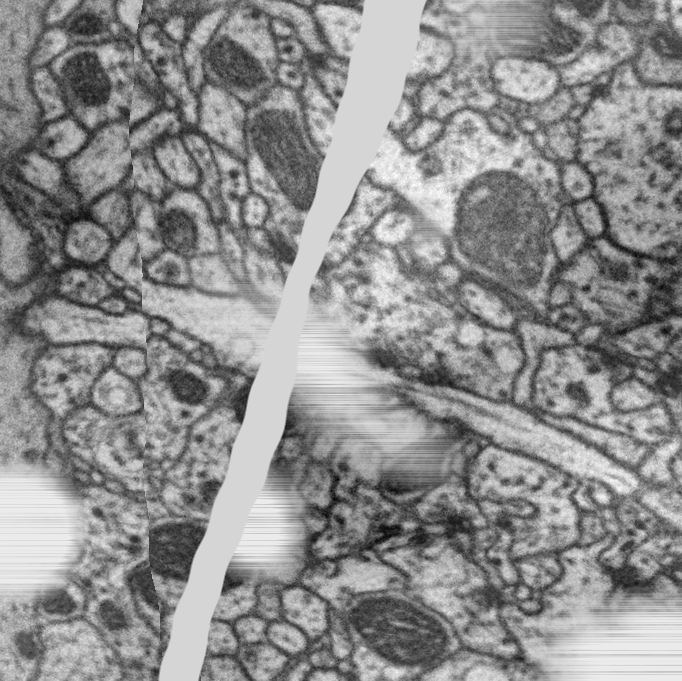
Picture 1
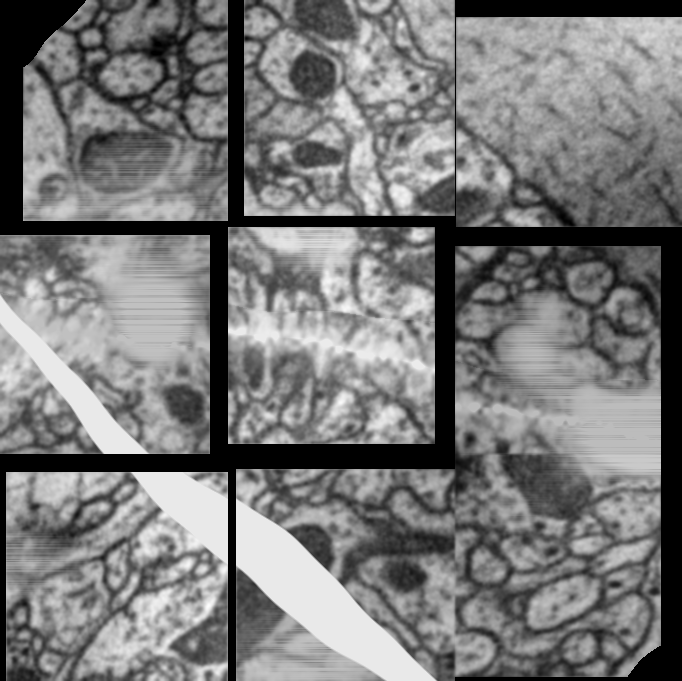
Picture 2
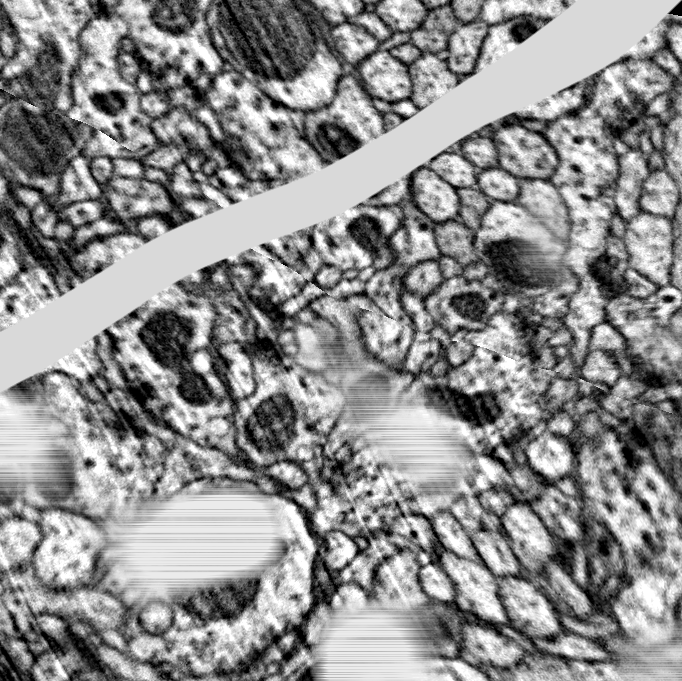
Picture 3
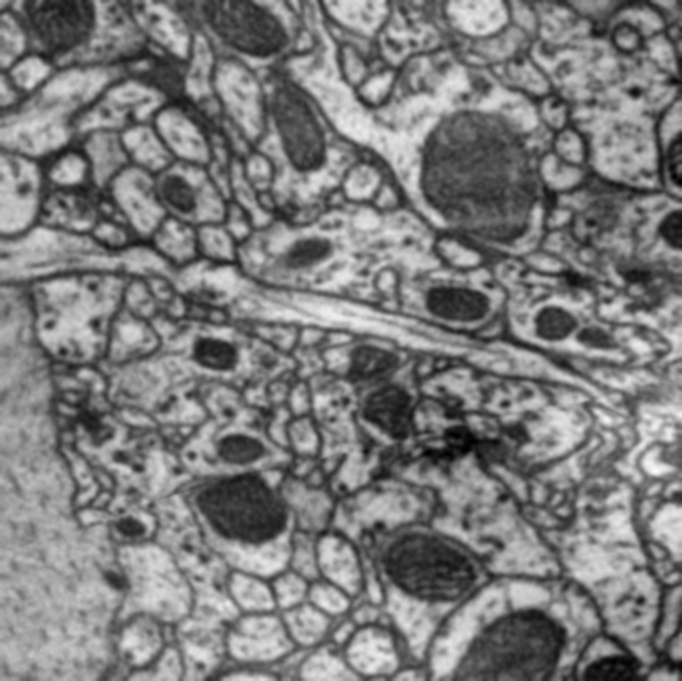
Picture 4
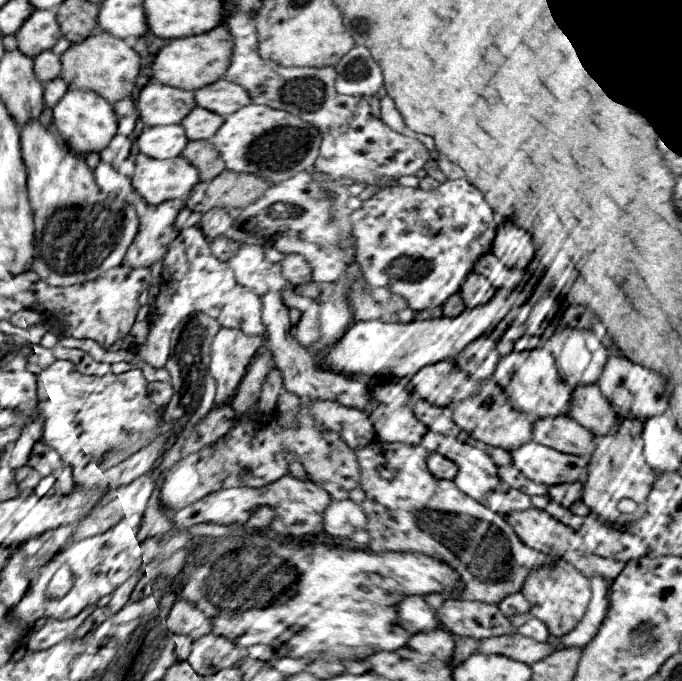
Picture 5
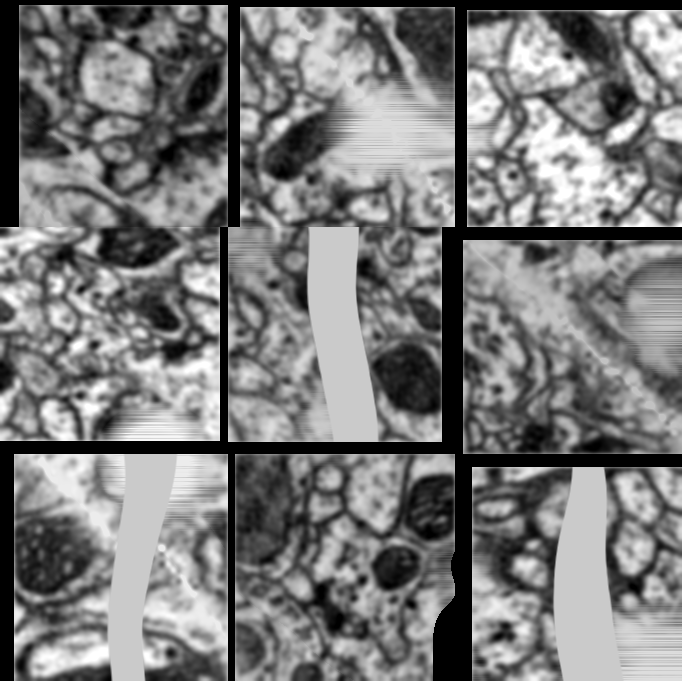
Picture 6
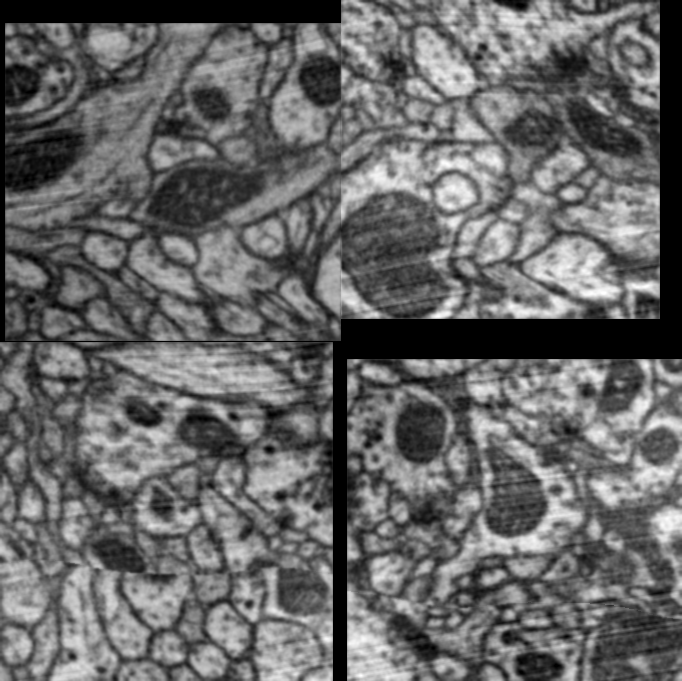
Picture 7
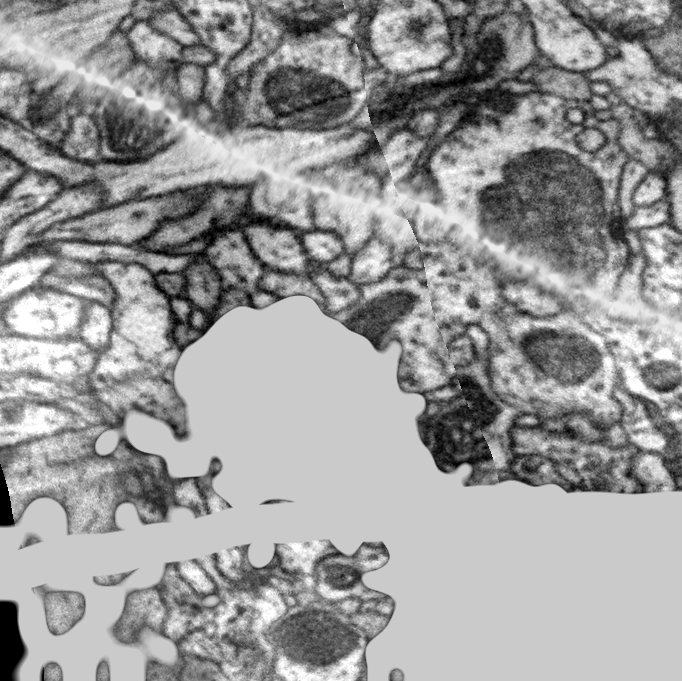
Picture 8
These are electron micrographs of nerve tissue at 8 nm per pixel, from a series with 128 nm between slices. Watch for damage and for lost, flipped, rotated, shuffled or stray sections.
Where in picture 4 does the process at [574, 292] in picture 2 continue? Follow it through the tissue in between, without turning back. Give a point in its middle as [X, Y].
[69, 170]

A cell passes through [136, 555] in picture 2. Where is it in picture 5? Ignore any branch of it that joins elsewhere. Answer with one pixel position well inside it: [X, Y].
[110, 560]

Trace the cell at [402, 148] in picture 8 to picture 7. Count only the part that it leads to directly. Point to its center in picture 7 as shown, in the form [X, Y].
[267, 238]

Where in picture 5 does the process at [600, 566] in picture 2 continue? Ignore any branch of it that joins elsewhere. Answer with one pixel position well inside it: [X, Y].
[578, 637]

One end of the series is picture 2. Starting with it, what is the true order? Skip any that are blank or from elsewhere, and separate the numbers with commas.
2, 5, 1, 4, 6, 8, 3, 7

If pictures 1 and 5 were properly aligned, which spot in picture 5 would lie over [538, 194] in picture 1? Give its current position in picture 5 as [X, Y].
[224, 620]

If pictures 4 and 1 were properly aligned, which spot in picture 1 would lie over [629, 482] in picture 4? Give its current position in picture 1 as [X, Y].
[603, 579]

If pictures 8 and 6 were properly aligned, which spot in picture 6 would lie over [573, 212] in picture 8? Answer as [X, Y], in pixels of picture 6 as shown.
[267, 495]

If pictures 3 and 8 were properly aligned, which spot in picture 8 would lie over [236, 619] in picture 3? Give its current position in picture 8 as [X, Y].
[523, 156]

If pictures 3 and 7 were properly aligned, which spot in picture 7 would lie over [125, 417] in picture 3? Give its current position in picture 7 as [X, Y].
[562, 426]

